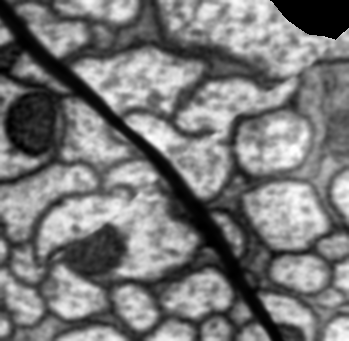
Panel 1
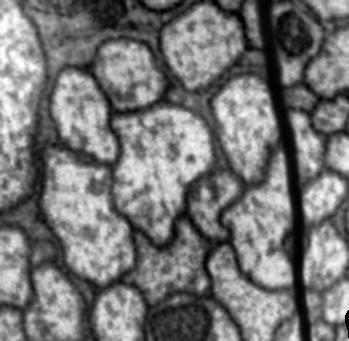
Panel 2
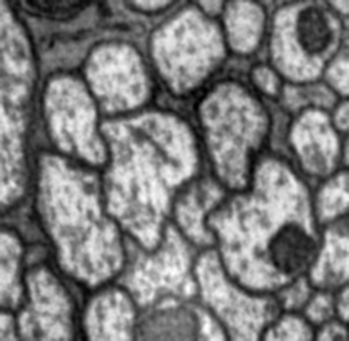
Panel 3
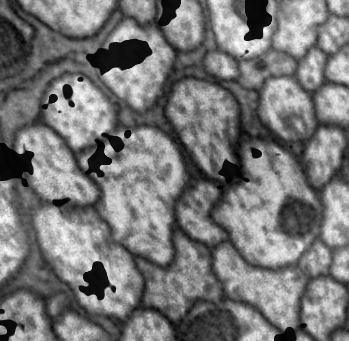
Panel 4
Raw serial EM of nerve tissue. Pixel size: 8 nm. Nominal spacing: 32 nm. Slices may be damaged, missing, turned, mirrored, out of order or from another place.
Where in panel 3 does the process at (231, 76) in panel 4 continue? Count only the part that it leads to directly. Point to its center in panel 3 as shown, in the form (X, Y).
(263, 77)

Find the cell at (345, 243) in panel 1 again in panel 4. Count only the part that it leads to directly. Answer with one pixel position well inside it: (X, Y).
(138, 4)

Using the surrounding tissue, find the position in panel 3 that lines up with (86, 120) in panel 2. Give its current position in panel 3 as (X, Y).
(76, 122)

